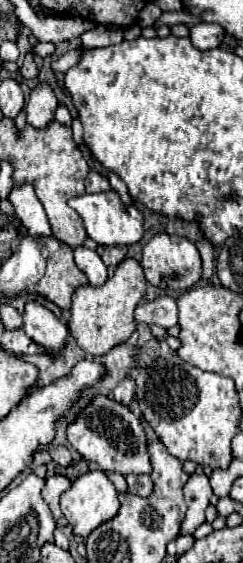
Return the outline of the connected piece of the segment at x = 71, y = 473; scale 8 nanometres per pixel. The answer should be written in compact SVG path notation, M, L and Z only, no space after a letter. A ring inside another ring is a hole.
M80 460L80 462L74 462L74 464L70 464L68 468L66 468L66 476L74 482L78 476L82 476L82 474L86 474L88 472L88 462L86 460Z

